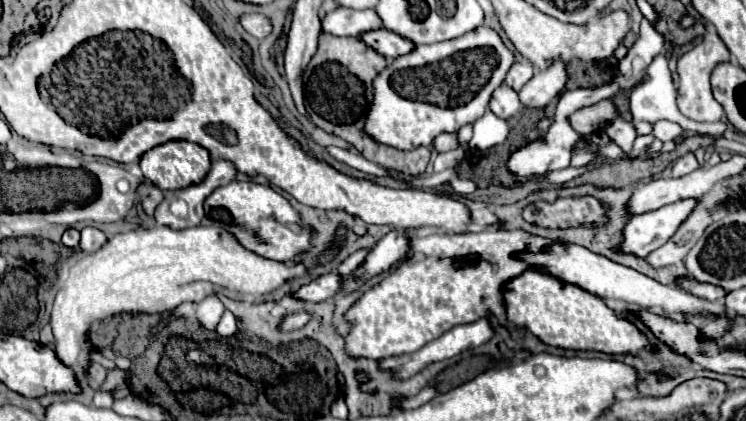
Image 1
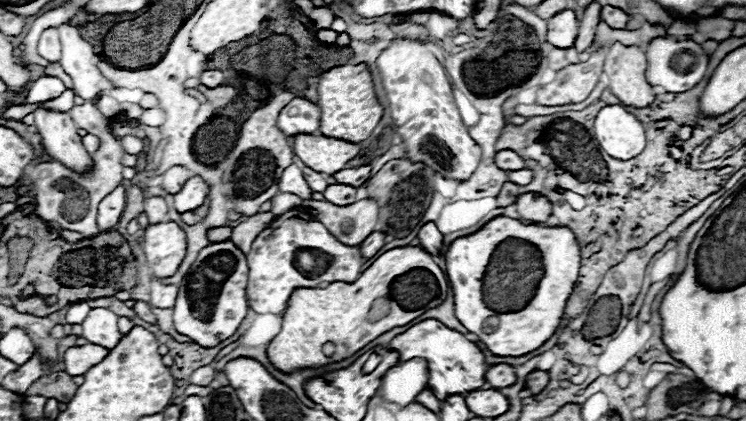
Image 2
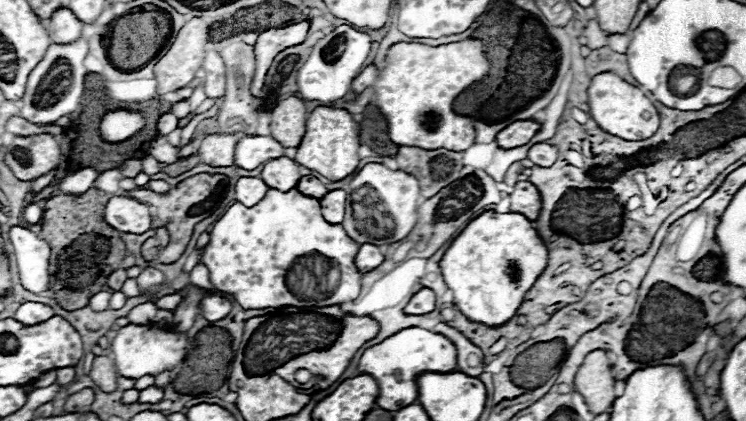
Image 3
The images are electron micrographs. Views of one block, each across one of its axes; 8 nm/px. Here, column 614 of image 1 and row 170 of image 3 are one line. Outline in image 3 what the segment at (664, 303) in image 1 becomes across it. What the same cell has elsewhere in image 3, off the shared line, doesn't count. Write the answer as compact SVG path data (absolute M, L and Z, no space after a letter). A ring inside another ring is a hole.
M280 156L280 158L274 158L264 164L260 178L266 182L268 188L288 192L290 188L296 188L298 180L302 178L298 170L300 170L300 166L296 160L292 160L288 156Z

